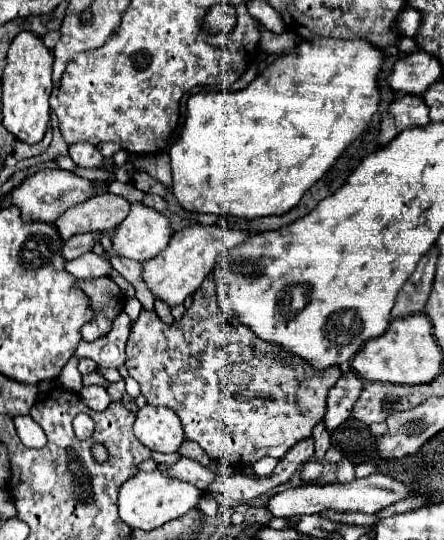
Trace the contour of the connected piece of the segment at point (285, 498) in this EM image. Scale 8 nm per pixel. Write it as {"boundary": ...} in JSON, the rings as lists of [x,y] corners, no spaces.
{"boundary":[[[373,473],[369,477],[363,477],[363,479],[353,479],[349,483],[341,483],[341,481],[333,481],[333,483],[325,483],[325,485],[301,485],[301,487],[293,487],[293,489],[287,489],[287,491],[281,491],[281,493],[275,493],[265,509],[275,515],[275,517],[291,517],[291,515],[315,515],[315,513],[321,513],[323,509],[331,507],[331,509],[337,509],[337,511],[361,511],[361,513],[379,513],[381,509],[401,501],[401,499],[407,499],[411,497],[411,489],[401,483],[401,481],[395,481],[393,477],[389,475],[383,475],[383,473]]]}

